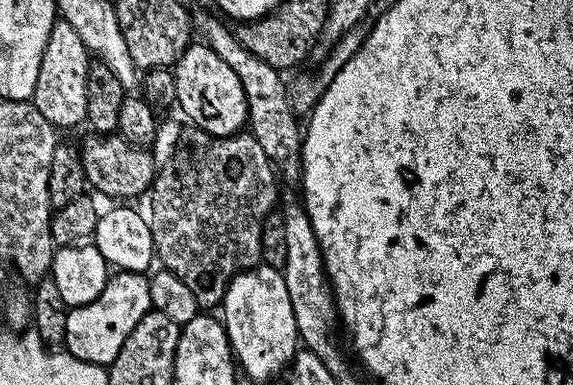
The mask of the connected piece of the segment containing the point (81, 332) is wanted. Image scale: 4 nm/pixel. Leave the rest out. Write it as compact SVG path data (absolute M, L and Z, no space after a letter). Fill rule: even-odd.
M113 272L98 299L67 310L64 339L67 352L95 365L111 365L114 359L118 359L118 351L122 351L126 335L138 327L138 319L142 319L142 315L146 315L151 308L150 283L143 272Z

